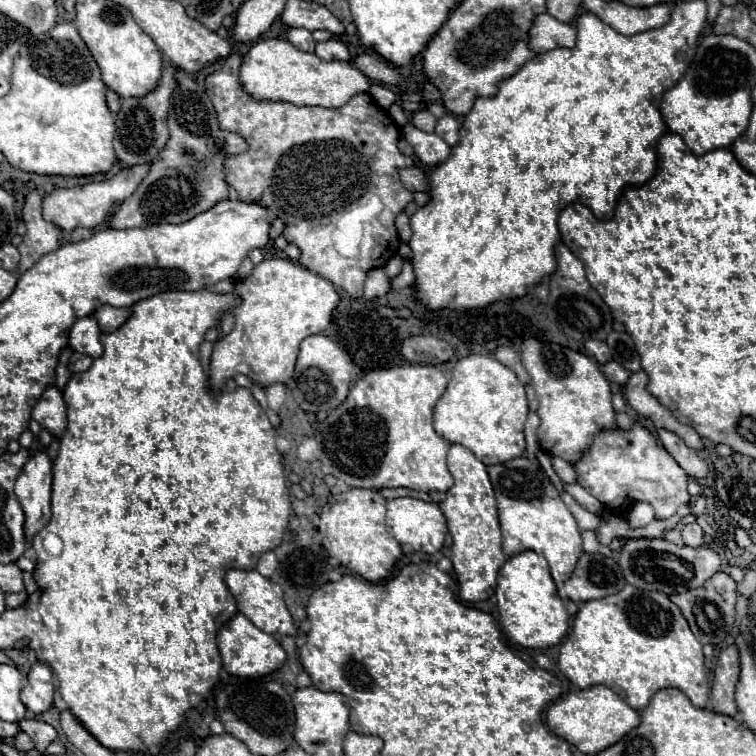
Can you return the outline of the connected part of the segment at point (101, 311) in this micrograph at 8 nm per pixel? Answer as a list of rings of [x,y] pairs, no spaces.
[[[104,305],[104,307],[98,307],[94,315],[96,319],[100,319],[100,329],[104,333],[112,333],[128,321],[128,317],[132,315],[132,309],[116,309],[116,307]]]

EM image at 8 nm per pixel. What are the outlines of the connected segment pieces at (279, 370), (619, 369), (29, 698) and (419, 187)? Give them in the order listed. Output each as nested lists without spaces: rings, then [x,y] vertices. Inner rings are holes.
[[[264,259],[254,267],[254,271],[246,279],[236,283],[234,295],[240,299],[240,303],[232,309],[236,325],[228,335],[224,335],[214,343],[210,375],[208,375],[210,391],[222,391],[226,387],[226,381],[234,379],[240,373],[248,375],[252,381],[260,383],[262,387],[270,387],[274,383],[286,383],[290,379],[290,373],[294,373],[300,341],[308,335],[322,333],[328,327],[332,311],[340,301],[334,285],[328,279],[288,259]]]
[[[608,361],[608,363],[604,363],[600,369],[602,369],[604,377],[606,377],[608,381],[612,381],[612,383],[624,385],[624,383],[628,381],[628,371],[626,371],[622,365],[618,365],[616,361]]]
[[[34,663],[28,673],[28,685],[20,691],[22,703],[36,715],[48,711],[54,701],[54,677],[46,663]]]
[[[420,167],[402,169],[400,179],[408,191],[428,191],[428,181],[426,181],[426,175]]]

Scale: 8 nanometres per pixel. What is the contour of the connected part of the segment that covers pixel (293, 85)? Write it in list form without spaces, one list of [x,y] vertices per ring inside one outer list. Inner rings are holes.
[[[284,39],[258,41],[246,55],[240,71],[244,89],[254,99],[288,101],[294,105],[318,105],[318,107],[342,107],[358,93],[368,93],[370,81],[346,61],[322,61],[314,53],[296,49]]]

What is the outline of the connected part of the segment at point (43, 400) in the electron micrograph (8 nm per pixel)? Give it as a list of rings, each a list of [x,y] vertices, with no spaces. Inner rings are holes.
[[[48,385],[34,405],[32,417],[46,427],[52,435],[60,437],[66,431],[66,401],[64,393],[56,385]]]

